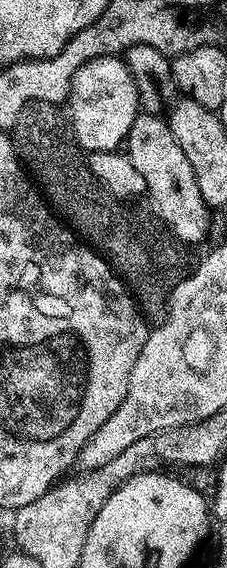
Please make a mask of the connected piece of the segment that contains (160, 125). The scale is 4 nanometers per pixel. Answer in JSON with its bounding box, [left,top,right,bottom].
[126,111,210,243]

